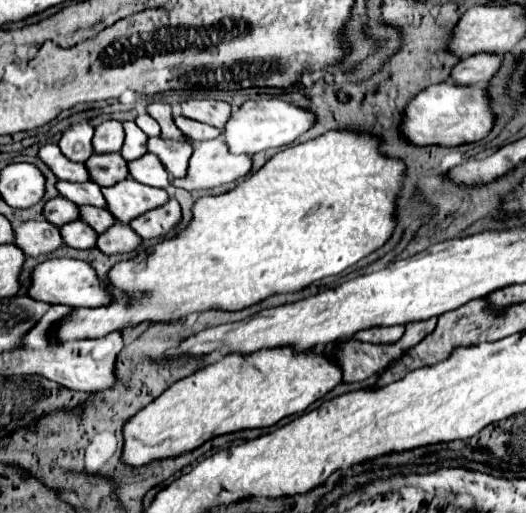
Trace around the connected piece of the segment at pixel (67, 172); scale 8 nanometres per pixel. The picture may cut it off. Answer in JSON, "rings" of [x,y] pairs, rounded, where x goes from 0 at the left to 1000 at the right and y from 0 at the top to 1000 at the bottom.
{"rings":[[[82,283],[74,290],[74,310],[105,337],[108,349],[124,349],[124,353],[169,353],[165,329],[158,318],[139,318],[131,314],[108,283]]]}

